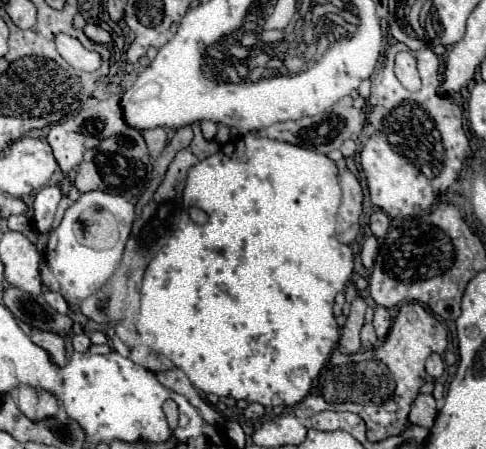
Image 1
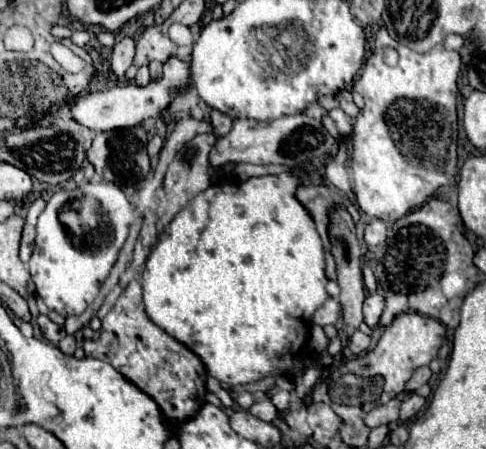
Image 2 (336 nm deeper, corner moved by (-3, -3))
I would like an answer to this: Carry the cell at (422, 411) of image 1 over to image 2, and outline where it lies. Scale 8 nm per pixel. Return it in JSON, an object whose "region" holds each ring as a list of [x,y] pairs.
{"region":[[[416,393],[408,395],[406,399],[402,399],[402,405],[400,405],[400,419],[402,419],[402,421],[412,419],[412,417],[424,407],[424,403],[426,403],[424,397],[420,397],[420,395],[416,395]]]}

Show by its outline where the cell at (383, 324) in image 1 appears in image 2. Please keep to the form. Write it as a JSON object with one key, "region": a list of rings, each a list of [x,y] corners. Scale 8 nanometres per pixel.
{"region":[[[370,293],[364,301],[364,323],[374,329],[378,325],[382,311],[384,311],[384,297],[378,293]]]}

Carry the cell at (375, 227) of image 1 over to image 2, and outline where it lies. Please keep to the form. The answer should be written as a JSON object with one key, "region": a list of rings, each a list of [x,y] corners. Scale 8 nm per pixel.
{"region":[[[372,219],[366,223],[366,229],[364,229],[364,241],[366,245],[378,245],[386,239],[386,225],[384,221],[380,219]]]}

